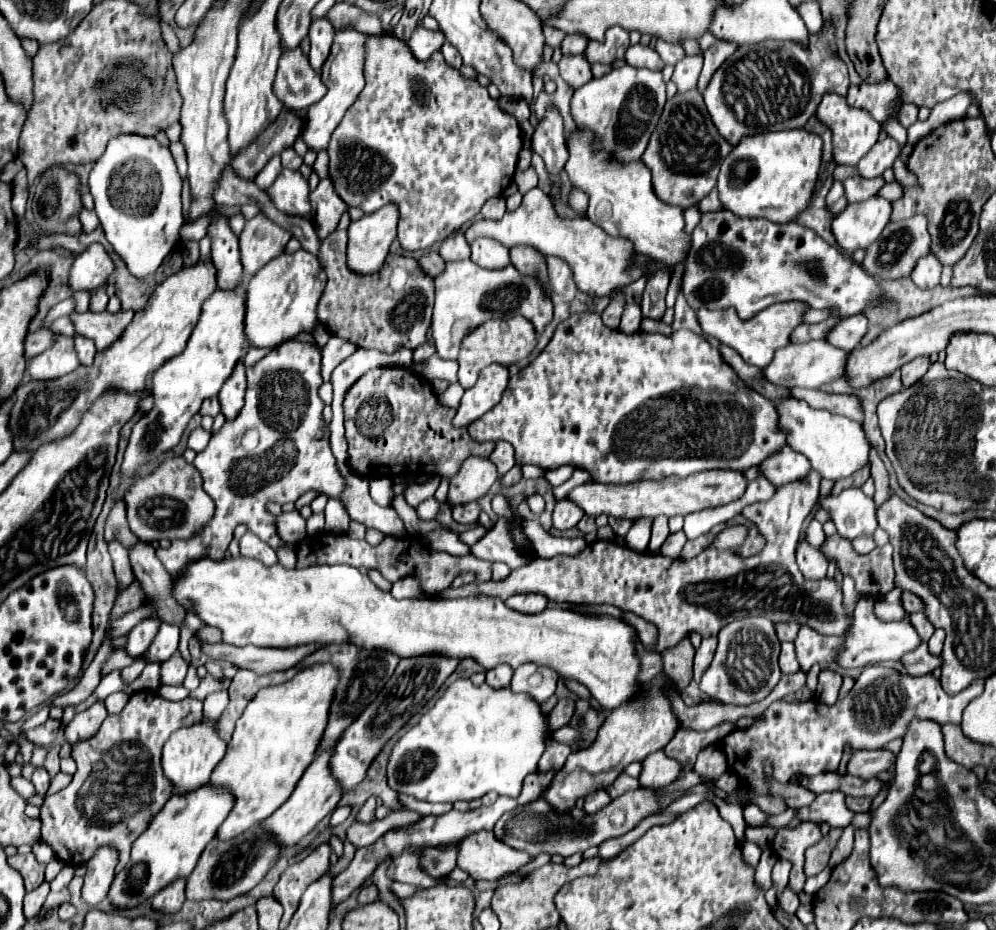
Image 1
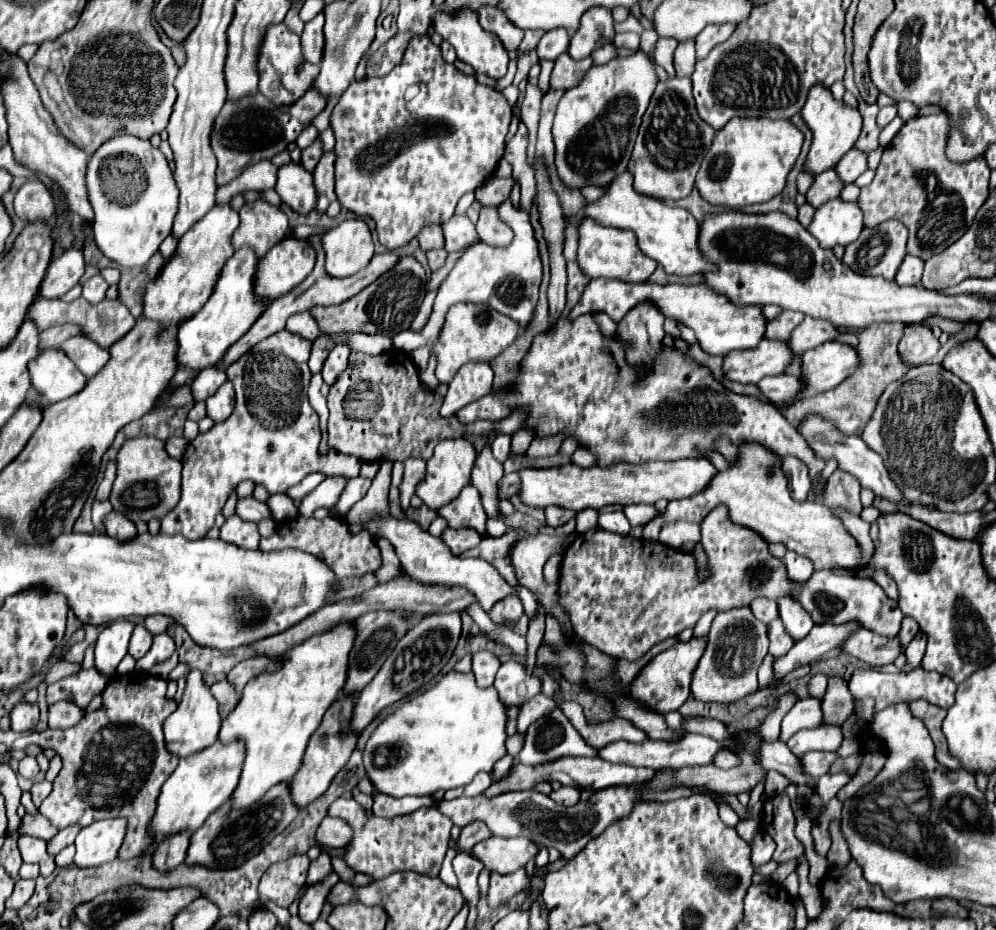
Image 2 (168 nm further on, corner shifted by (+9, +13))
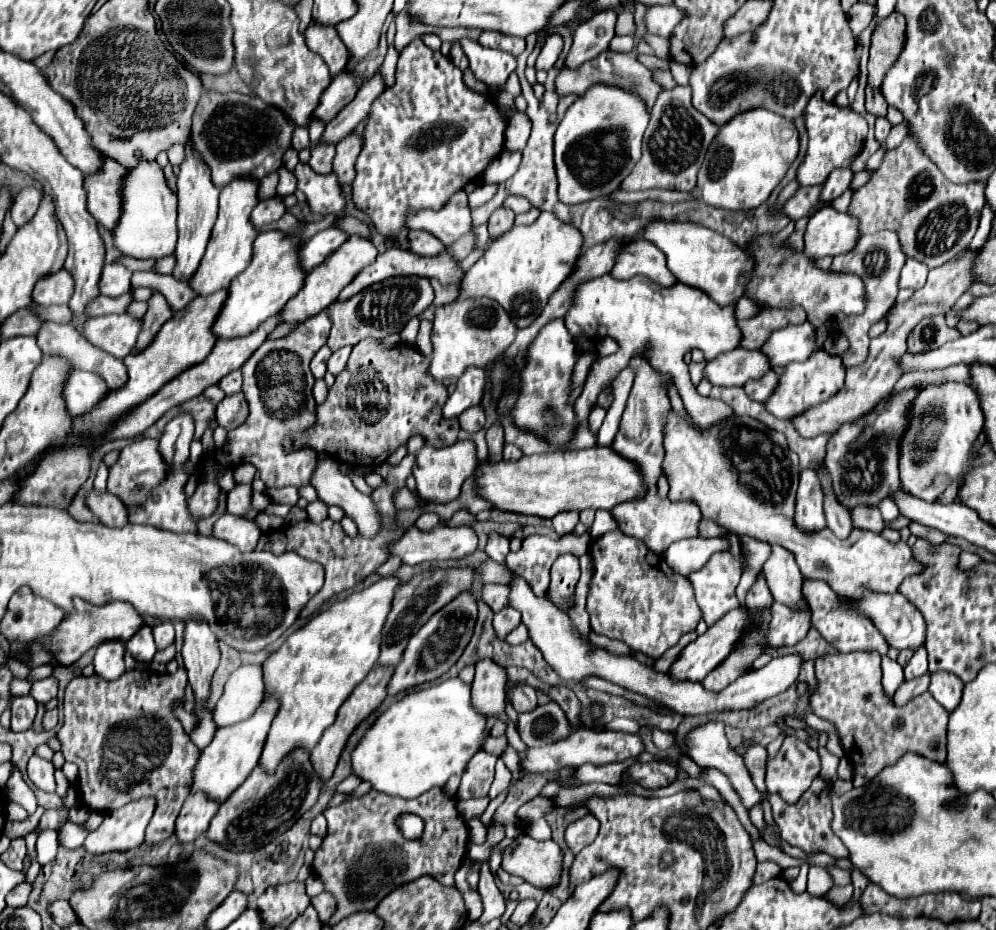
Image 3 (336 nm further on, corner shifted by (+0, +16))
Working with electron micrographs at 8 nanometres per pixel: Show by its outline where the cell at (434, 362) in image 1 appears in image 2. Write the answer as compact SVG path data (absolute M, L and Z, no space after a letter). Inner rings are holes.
M431 353L427 369L421 373L421 381L423 381L423 383L427 383L431 389L435 389L435 387L439 385L439 381L435 379L435 365L437 365L437 361L435 361L435 353Z

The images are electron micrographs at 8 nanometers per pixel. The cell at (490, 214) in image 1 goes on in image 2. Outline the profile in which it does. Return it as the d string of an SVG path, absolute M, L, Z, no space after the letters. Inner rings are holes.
M487 205L481 207L479 221L477 221L477 233L483 243L493 245L493 247L507 247L513 241L511 227L507 227L499 219L495 207L487 207Z

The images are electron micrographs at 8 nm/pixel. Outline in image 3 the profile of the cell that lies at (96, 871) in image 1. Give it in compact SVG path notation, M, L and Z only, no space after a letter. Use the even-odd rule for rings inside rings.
M146 796L118 810L106 812L104 822L88 834L84 848L90 854L106 854L114 850L132 850L144 842L146 826L154 816L156 798Z

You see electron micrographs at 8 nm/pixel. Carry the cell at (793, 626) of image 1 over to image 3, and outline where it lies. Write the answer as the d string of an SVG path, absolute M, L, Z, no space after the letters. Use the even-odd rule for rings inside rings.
M760 576L754 584L752 584L752 588L748 590L748 594L746 594L746 606L750 608L750 610L762 610L762 608L768 608L768 606L772 606L772 596L770 596L770 590L766 588L766 580Z

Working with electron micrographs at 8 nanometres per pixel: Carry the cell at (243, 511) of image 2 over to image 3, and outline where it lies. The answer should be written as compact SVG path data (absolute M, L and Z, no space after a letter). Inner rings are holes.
M238 484L236 488L232 488L226 498L226 512L240 516L246 510L250 510L250 492L252 492L250 484Z

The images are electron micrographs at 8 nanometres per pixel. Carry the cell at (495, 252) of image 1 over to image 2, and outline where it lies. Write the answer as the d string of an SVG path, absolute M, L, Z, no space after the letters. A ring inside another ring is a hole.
M453 215L447 223L443 223L445 231L445 249L447 253L455 253L463 247L469 247L477 241L477 231L475 225L467 219L467 215Z

